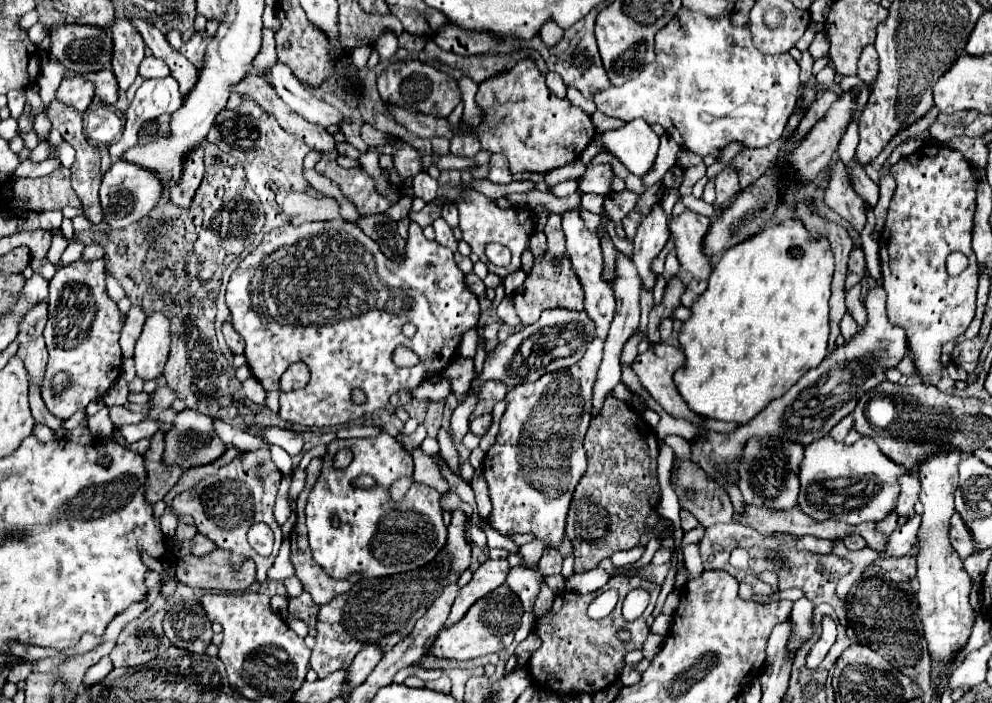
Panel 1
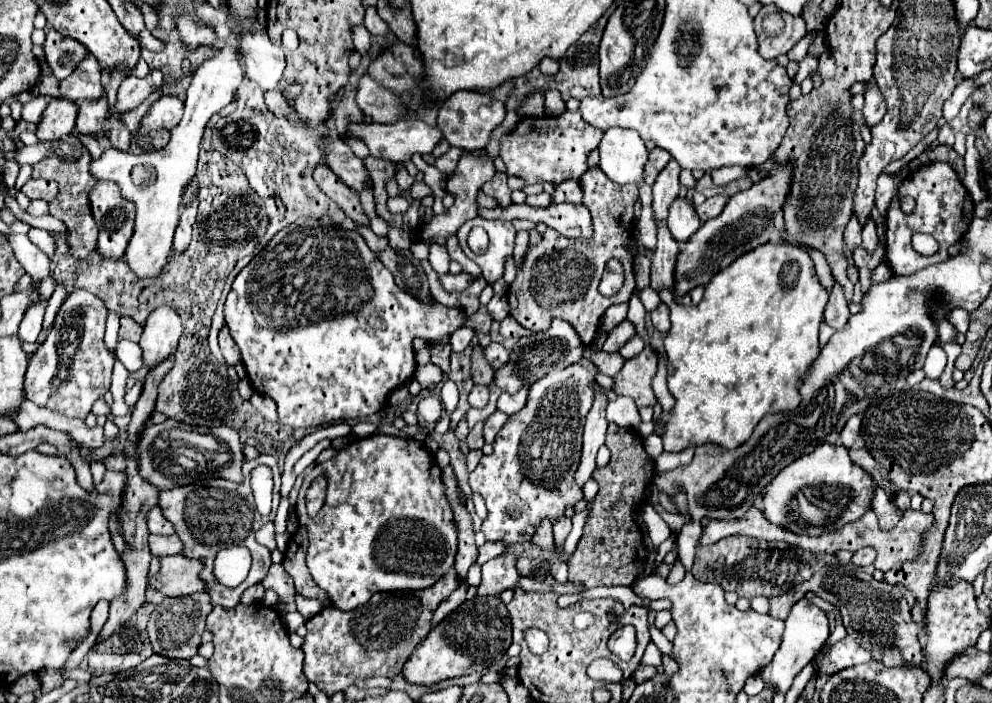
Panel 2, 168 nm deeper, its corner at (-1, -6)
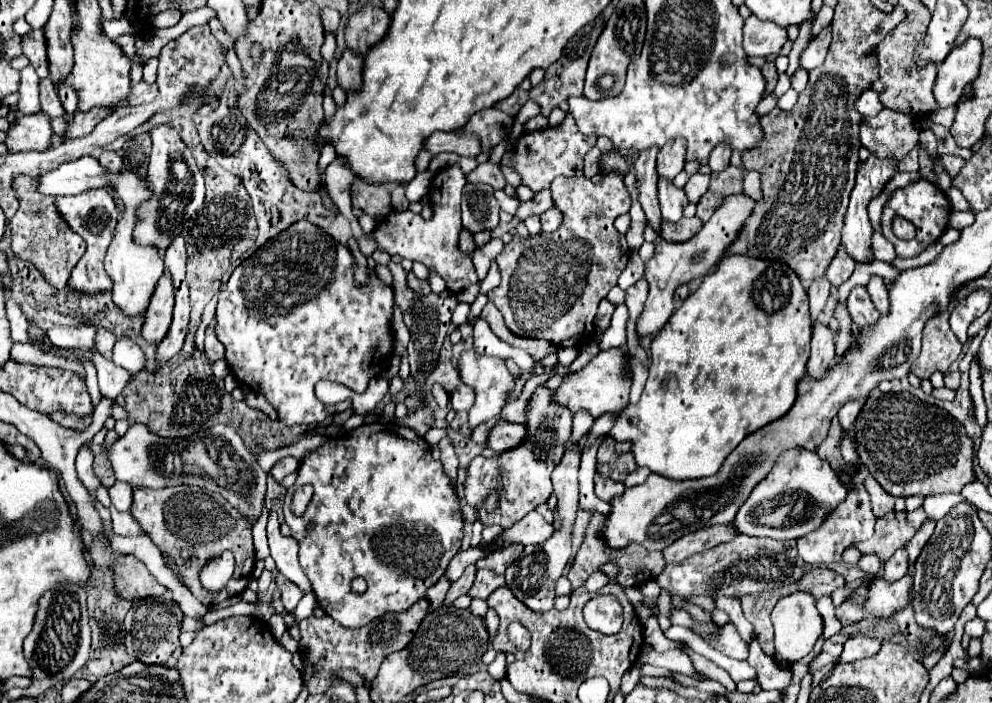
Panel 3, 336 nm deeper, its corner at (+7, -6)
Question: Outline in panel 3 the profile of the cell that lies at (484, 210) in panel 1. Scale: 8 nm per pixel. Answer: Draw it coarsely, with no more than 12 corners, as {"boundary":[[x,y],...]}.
{"boundary":[[462,229],[459,249],[466,255],[474,255],[476,241],[468,229]]}

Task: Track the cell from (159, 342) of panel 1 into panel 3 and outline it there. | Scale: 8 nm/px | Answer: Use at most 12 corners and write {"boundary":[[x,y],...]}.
{"boundary":[[162,275],[144,313],[142,337],[158,345],[170,329],[174,287]]}

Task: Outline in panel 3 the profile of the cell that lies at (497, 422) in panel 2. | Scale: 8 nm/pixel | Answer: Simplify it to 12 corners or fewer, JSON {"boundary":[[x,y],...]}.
{"boundary":[[498,419],[486,445],[506,451],[522,443],[526,427]]}

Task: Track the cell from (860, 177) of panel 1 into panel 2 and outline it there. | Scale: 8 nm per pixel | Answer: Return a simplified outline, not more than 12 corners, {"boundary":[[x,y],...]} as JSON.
{"boundary":[[866,221],[862,247],[872,255],[878,247],[874,221]]}

